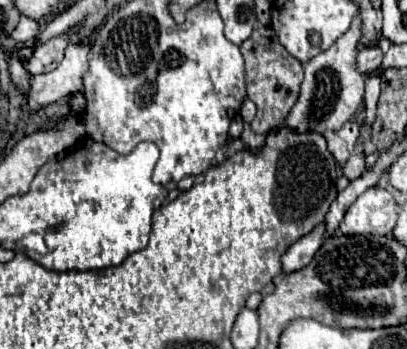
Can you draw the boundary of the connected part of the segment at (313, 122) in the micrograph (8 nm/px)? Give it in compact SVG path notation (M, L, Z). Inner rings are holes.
M354 20L352 28L340 36L326 52L320 52L304 66L304 82L300 86L300 98L288 114L284 126L290 126L298 132L316 130L320 134L328 130L340 130L348 122L358 106L364 100L364 76L356 70L356 52L360 46L360 20Z

